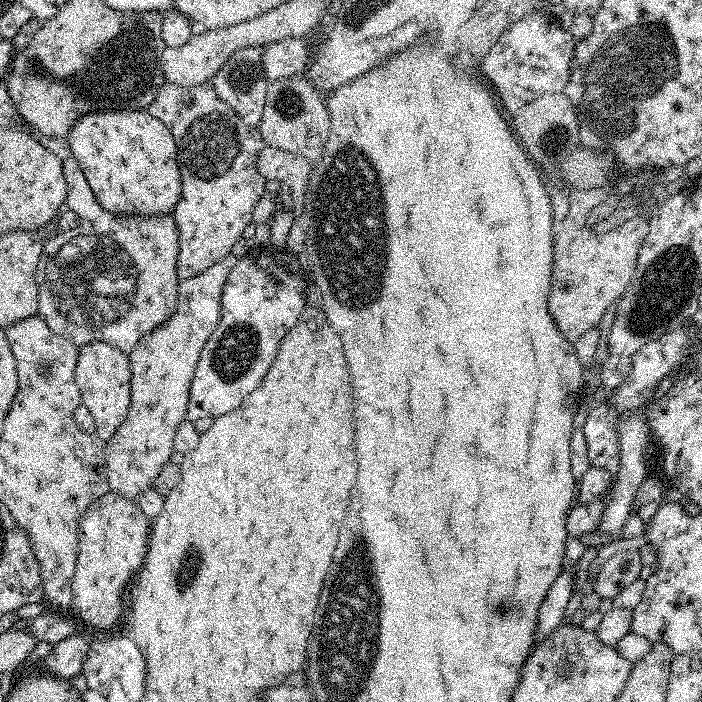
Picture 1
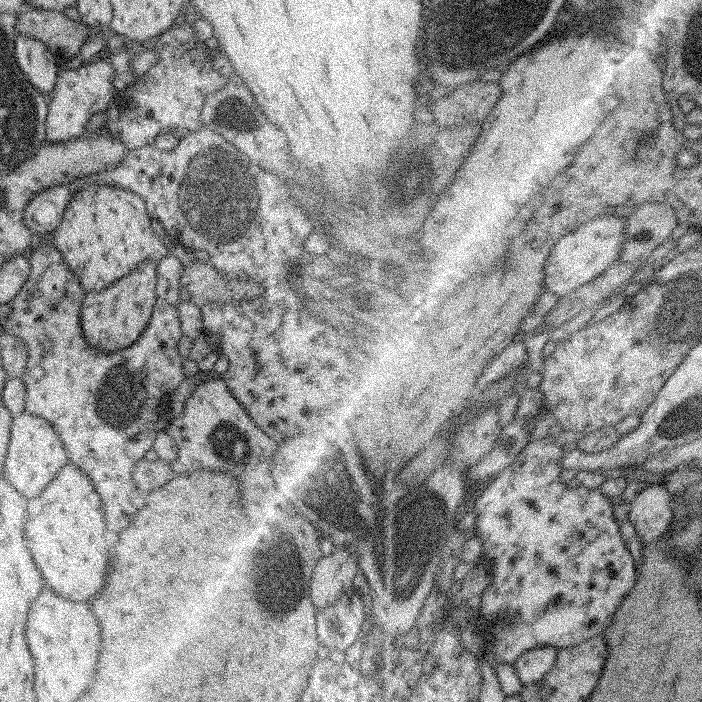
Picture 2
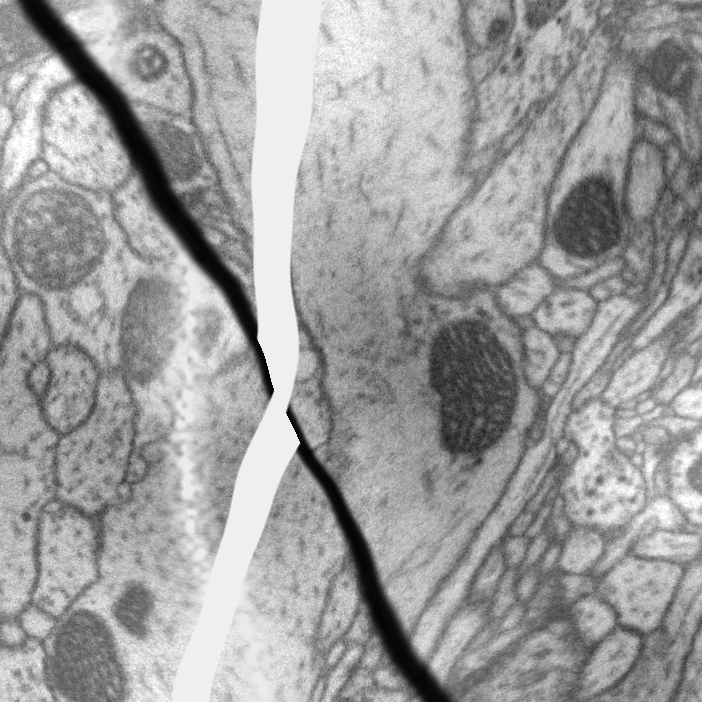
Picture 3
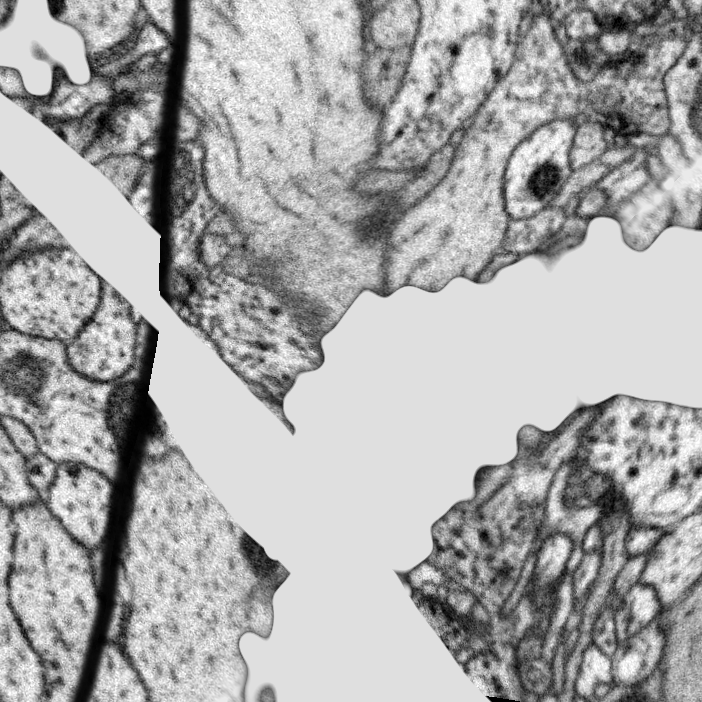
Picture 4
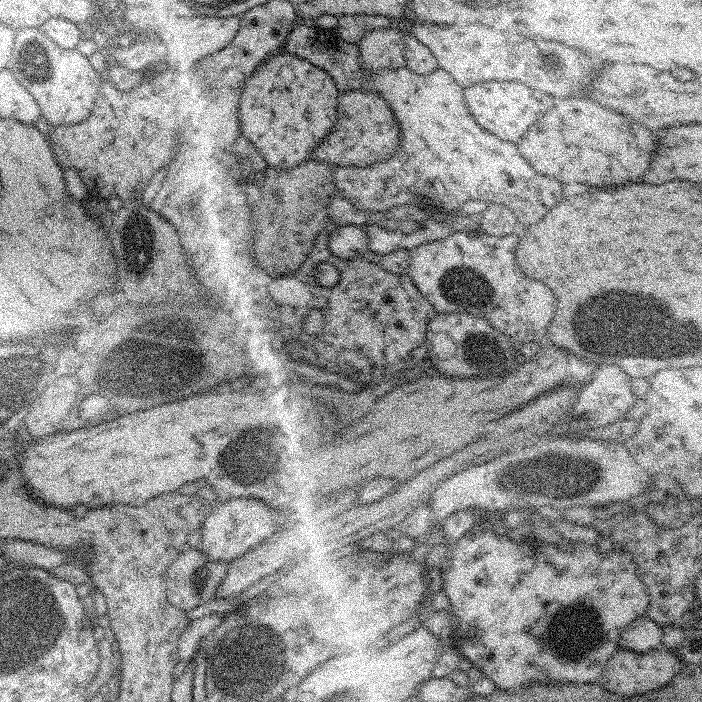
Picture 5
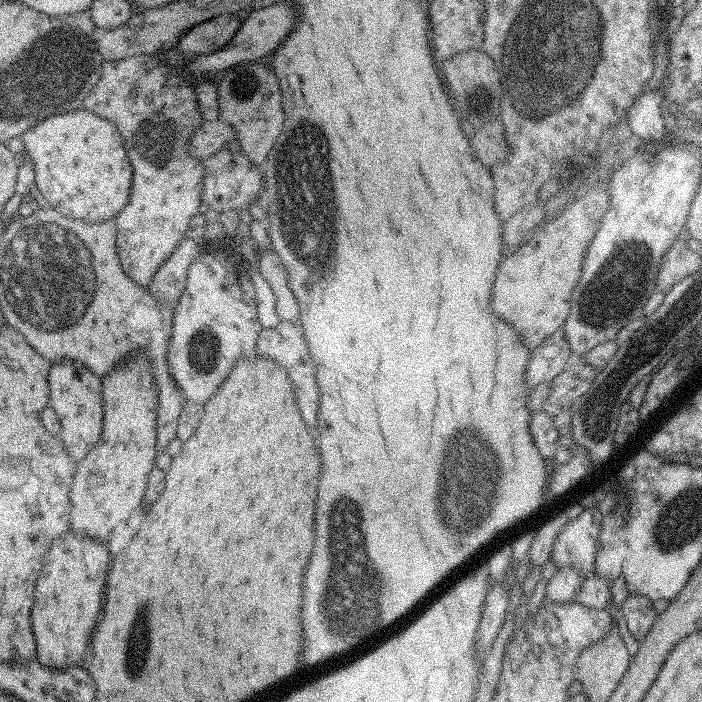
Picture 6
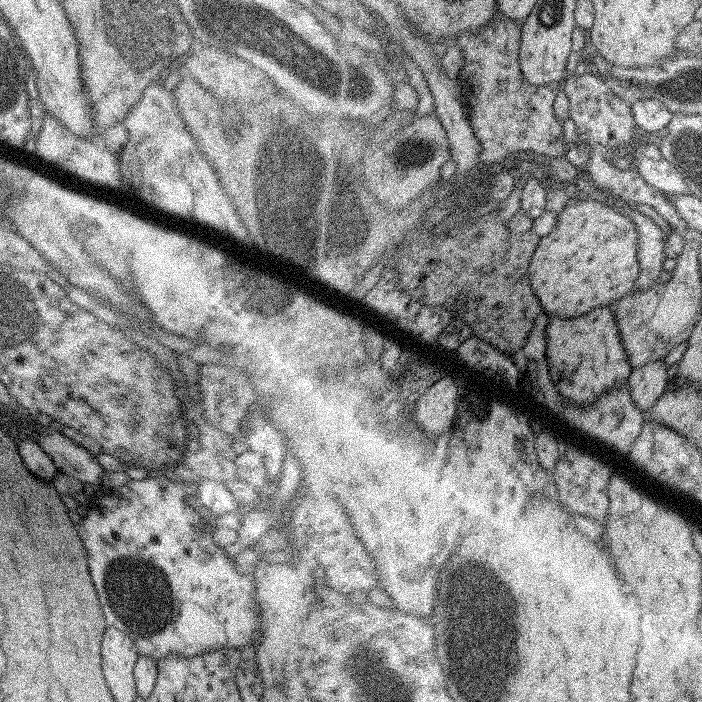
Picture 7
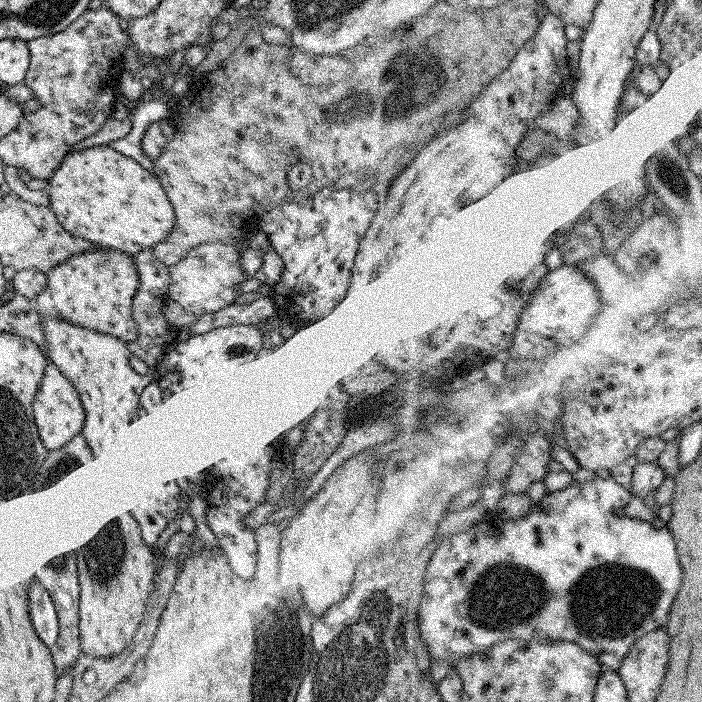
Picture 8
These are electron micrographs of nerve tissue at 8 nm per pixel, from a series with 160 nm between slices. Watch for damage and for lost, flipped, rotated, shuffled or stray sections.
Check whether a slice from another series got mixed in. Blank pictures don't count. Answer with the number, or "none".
none

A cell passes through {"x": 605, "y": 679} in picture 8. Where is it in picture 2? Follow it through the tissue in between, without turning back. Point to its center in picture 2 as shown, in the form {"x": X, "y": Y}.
{"x": 534, "y": 664}

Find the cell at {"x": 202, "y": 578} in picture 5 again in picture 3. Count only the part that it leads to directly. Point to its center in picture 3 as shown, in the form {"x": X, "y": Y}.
{"x": 648, "y": 172}

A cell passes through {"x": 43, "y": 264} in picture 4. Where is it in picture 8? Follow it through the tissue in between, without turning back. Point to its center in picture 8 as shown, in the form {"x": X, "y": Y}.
{"x": 103, "y": 197}

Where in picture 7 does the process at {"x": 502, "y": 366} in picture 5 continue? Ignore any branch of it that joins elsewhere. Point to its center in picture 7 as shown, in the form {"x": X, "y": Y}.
{"x": 435, "y": 411}

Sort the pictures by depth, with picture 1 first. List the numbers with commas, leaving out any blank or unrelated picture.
1, 6, 3, 4, 2, 5, 7, 8

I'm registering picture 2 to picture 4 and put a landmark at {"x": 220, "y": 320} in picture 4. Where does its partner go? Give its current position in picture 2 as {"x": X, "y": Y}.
{"x": 252, "y": 367}

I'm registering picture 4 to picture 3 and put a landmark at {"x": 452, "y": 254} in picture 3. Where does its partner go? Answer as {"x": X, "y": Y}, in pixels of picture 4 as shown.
{"x": 438, "y": 239}

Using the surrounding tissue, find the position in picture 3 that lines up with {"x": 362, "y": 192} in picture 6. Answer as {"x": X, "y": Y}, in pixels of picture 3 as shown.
{"x": 353, "y": 144}

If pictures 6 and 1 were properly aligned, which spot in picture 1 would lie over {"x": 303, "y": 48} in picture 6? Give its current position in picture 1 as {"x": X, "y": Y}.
{"x": 348, "y": 82}

